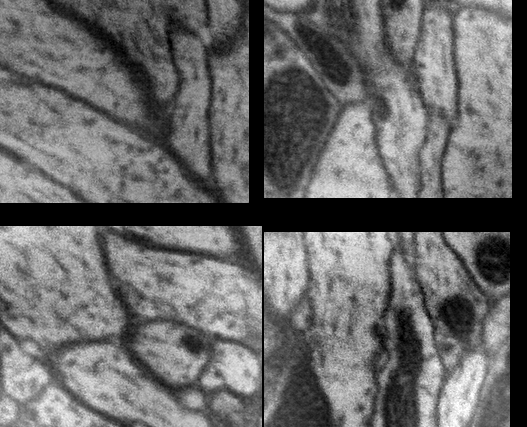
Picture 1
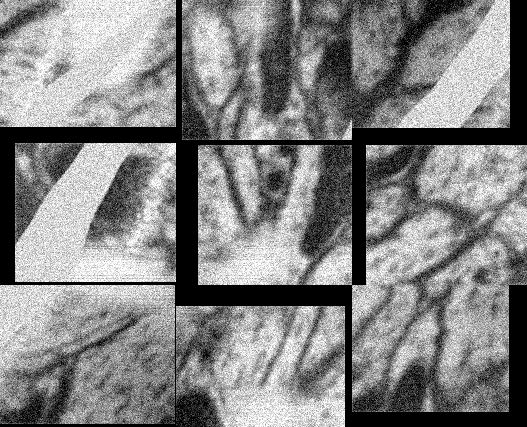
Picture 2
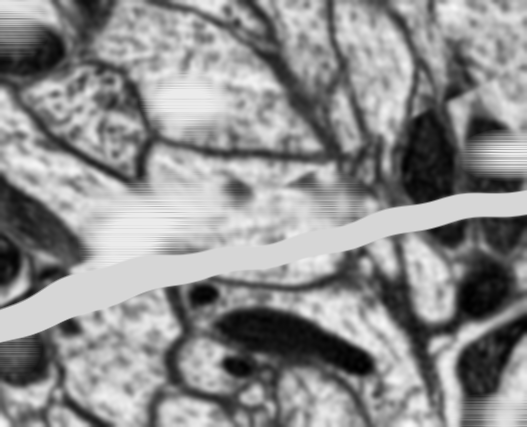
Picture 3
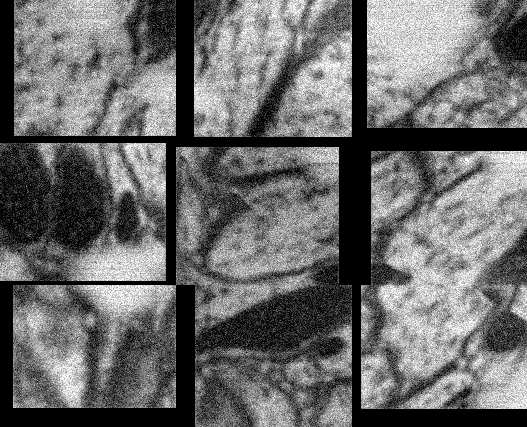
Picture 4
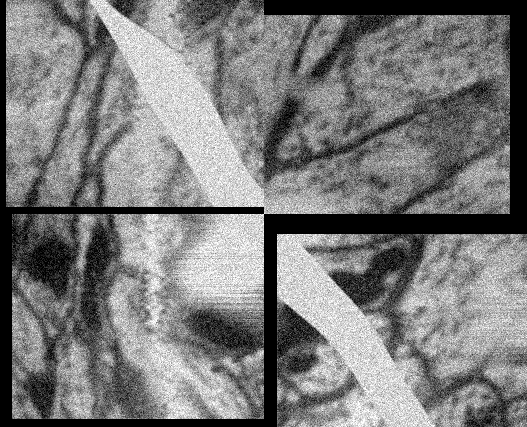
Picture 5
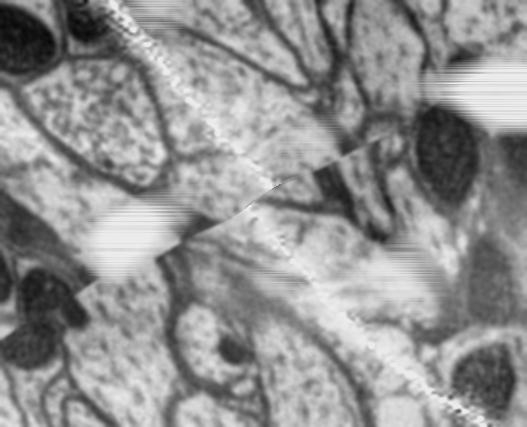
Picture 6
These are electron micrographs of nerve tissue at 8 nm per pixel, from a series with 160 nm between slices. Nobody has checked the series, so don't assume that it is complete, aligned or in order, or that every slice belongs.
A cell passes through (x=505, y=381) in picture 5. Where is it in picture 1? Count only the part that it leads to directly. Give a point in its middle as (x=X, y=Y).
(x=23, y=377)

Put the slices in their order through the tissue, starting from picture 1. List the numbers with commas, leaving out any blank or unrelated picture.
1, 2, 5, 4, 3, 6

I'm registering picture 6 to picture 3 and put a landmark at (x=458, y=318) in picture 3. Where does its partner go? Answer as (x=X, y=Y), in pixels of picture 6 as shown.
(x=460, y=326)

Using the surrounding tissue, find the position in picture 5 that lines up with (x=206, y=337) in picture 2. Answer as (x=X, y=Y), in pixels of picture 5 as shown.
(x=257, y=0)

